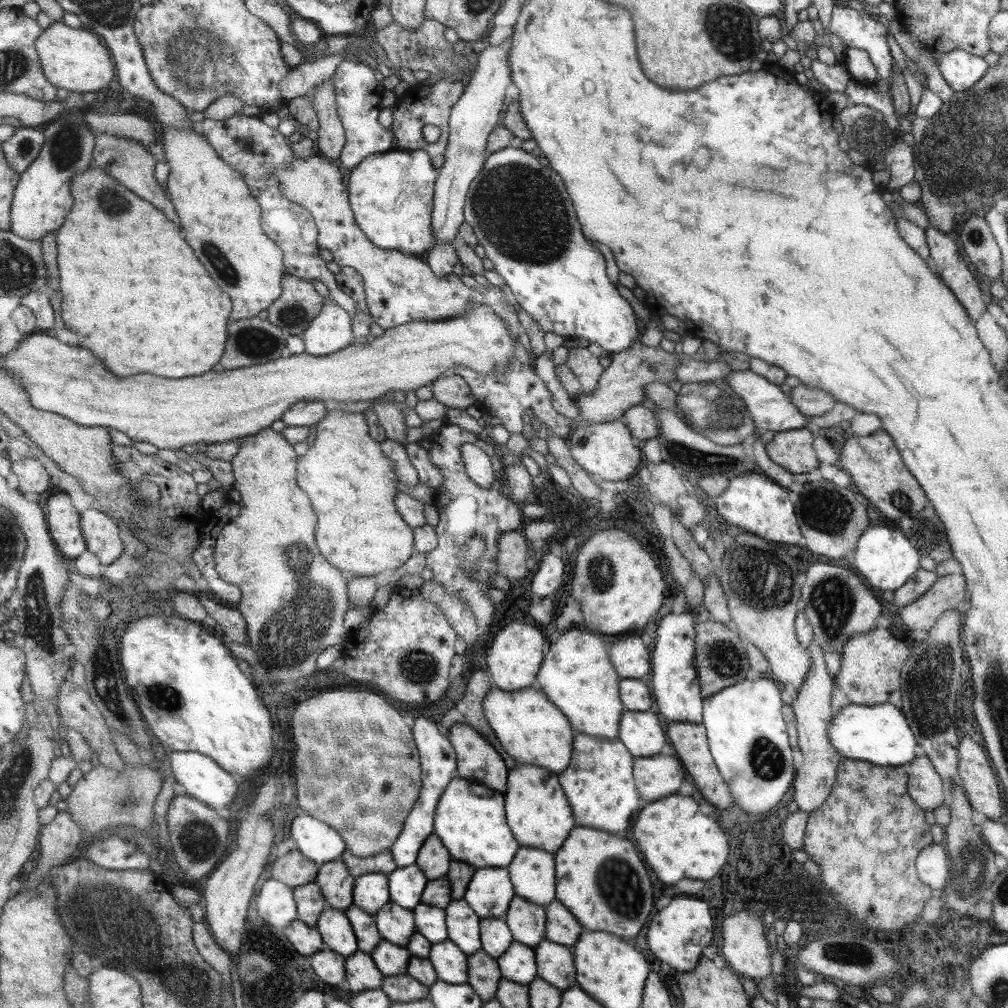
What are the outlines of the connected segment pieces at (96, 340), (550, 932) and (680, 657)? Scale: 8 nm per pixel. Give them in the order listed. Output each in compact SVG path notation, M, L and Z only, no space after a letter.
M91 165L86 171L75 176L71 189L74 190L75 204L72 211L67 215L66 223L57 232L58 240L58 266L61 275L60 286L62 295L62 321L65 320L65 328L75 332L81 338L83 348L91 348L105 364L115 372L117 376L133 376L139 372L151 372L157 376L167 378L187 378L201 376L206 372L213 371L213 366L220 362L226 351L229 336L230 316L234 311L232 298L225 292L216 280L209 276L210 272L199 262L193 248L181 236L179 224L167 218L166 213L157 208L151 201L143 200L135 192L131 192L127 186L119 184L114 176L106 169Z
M557 898L544 906L546 908L546 937L555 944L564 944L573 947L581 934L581 926L574 913L561 904Z
M667 614L661 618L659 628L655 632L655 644L651 652L651 692L655 695L657 710L663 718L671 722L702 722L702 703L698 674L693 668L693 618L689 614Z

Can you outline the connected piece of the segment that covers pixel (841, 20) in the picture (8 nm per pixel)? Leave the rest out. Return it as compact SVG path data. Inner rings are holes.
M833 7L829 31L847 47L864 50L877 69L878 78L889 82L892 58L889 55L885 26L877 17L849 7Z

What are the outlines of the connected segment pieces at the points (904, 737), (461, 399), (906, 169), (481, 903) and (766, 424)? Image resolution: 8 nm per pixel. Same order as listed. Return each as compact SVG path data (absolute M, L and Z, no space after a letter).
M847 703L837 708L828 726L829 744L845 759L860 760L877 766L900 767L914 757L914 734L902 709L894 704L858 705Z
M457 372L444 375L431 386L433 398L449 408L466 409L469 406L477 406L470 384Z
M902 141L897 142L880 160L889 170L890 178L887 191L899 190L914 181L915 163L911 148Z
M508 867L476 869L466 892L466 901L483 919L502 919L514 898Z
M746 370L731 371L723 381L730 387L735 395L744 404L746 413L749 415L754 428L759 430L769 430L769 432L793 431L803 427L806 423L806 417L799 411L791 398L785 398L781 390L773 382L768 381L766 377L759 376L758 373Z

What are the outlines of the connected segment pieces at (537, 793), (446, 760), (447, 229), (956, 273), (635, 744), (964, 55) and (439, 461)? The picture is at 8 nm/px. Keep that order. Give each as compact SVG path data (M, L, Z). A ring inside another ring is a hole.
M530 764L515 765L507 779L505 813L511 834L521 846L543 849L554 853L565 842L569 832L576 826L571 807L565 800L558 775L549 769Z
M417 718L415 720L414 738L418 749L421 752L422 759L422 781L423 788L420 792L419 804L411 811L406 818L402 834L398 836L395 844L392 846L392 853L400 867L410 867L418 862L418 856L423 843L435 832L436 811L439 801L442 799L446 788L450 782L458 776L458 753L454 745L447 736L443 736L440 725L431 722L429 718Z
M510 39L502 41L500 45L488 45L478 57L475 70L466 81L466 91L461 100L454 106L450 119L450 144L446 153L446 164L441 168L436 183L434 199L434 244L456 244L458 234L466 223L464 213L466 201L471 186L485 167L488 140L501 114L505 88L511 84L509 78L508 54L510 53Z
M929 224L924 228L924 235L929 258L933 260L935 272L942 283L954 293L972 321L981 318L986 312L986 304L983 304L981 290L967 270L967 264L959 254L959 248L953 244L953 238L947 238Z
M624 710L616 739L627 747L631 756L647 758L653 754L659 755L665 734L655 714Z
M955 49L941 56L936 67L949 88L964 91L973 87L988 69L983 59L963 49Z
M446 420L442 427L432 433L428 440L433 446L428 450L431 462L438 466L444 481L439 490L434 495L434 505L437 507L440 516L440 523L436 526L438 532L438 547L428 552L427 566L433 573L432 577L450 588L459 588L457 576L459 568L477 571L479 584L488 584L497 574L497 540L501 534L507 530L515 530L521 524L521 514L517 506L509 502L509 498L499 496L499 486L501 486L501 470L506 462L499 461L493 452L491 445L487 444L481 436L468 432L459 426L452 425ZM471 443L482 448L490 457L492 464L491 488L483 488L475 482L466 471L462 448L464 444Z

